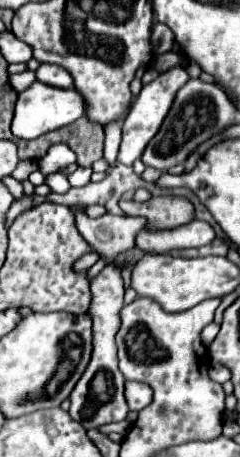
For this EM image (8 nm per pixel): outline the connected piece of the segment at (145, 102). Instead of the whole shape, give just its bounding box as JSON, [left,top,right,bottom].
[117,66,189,166]

